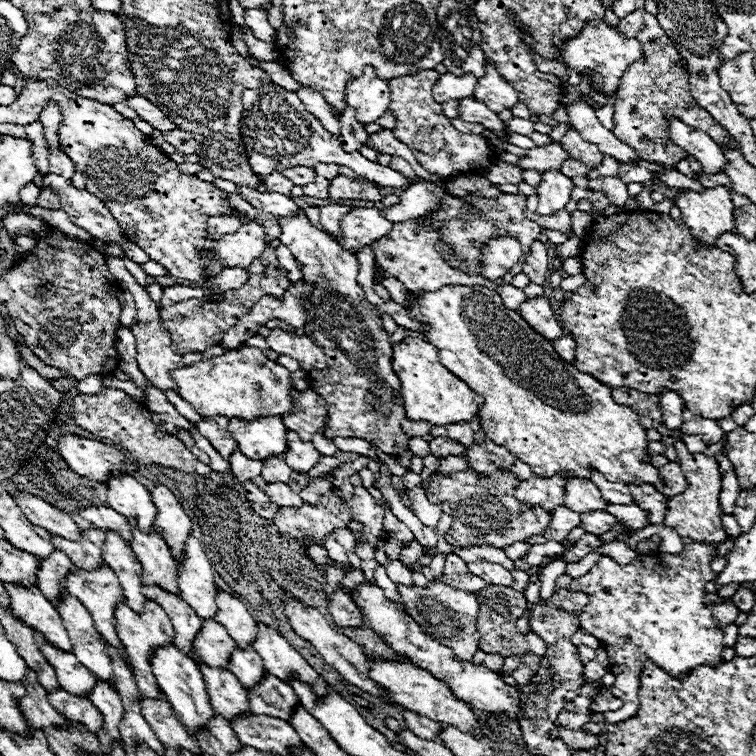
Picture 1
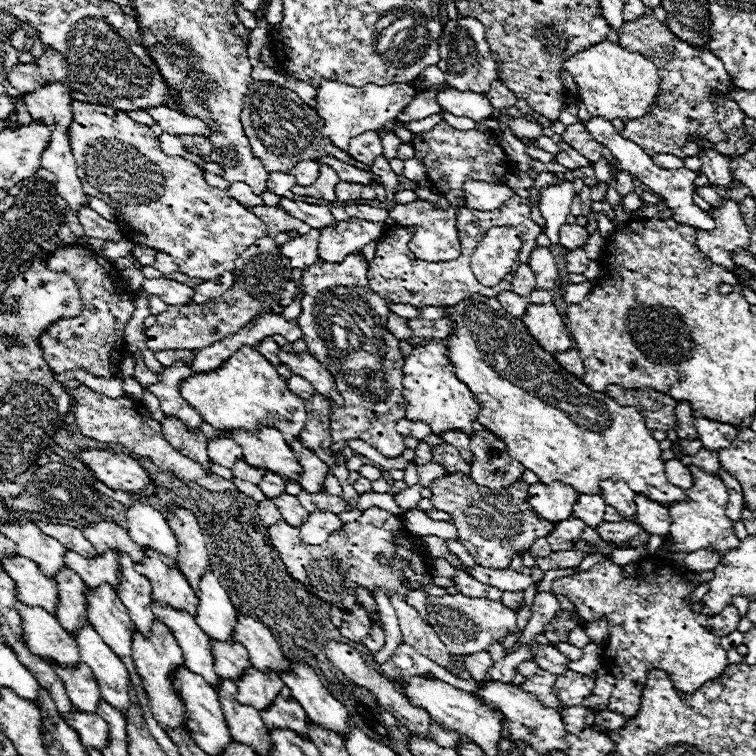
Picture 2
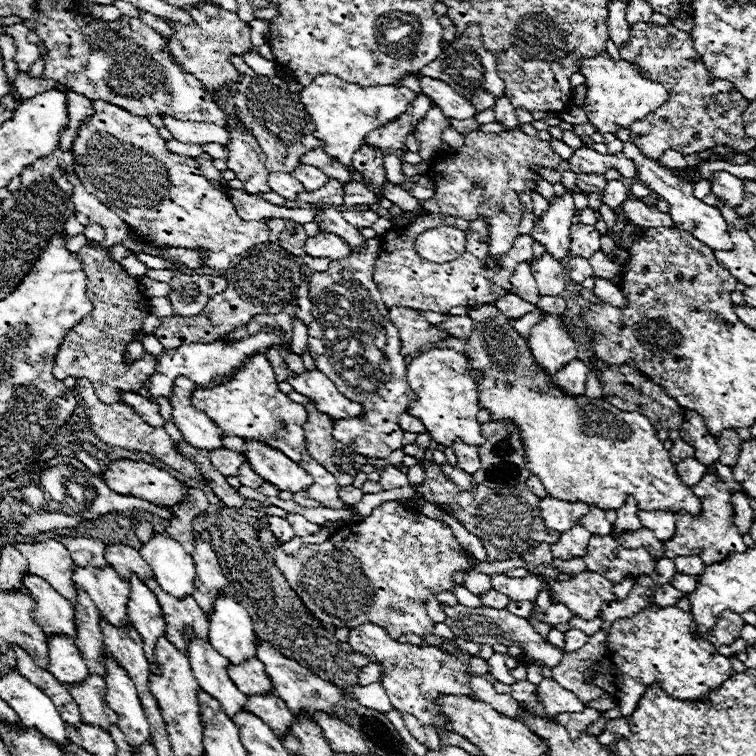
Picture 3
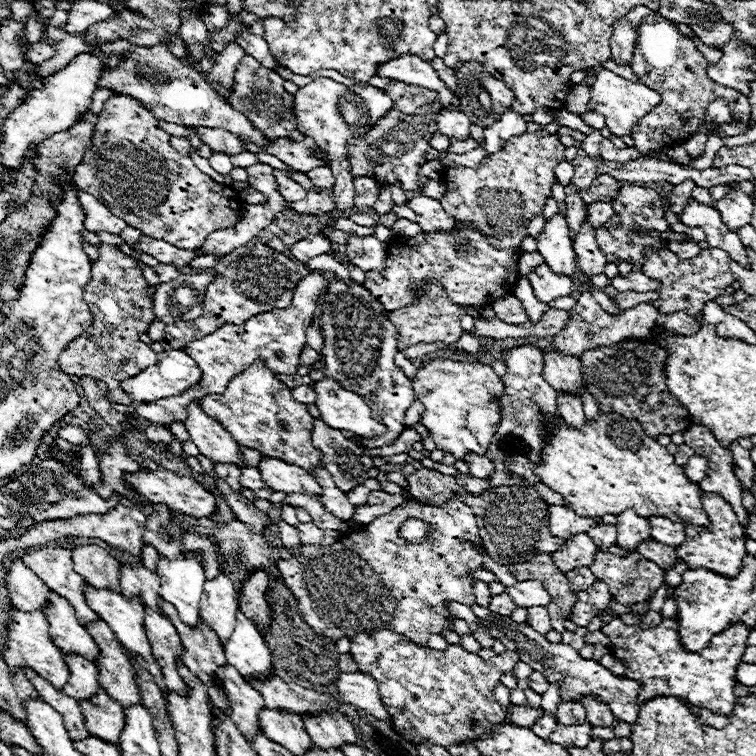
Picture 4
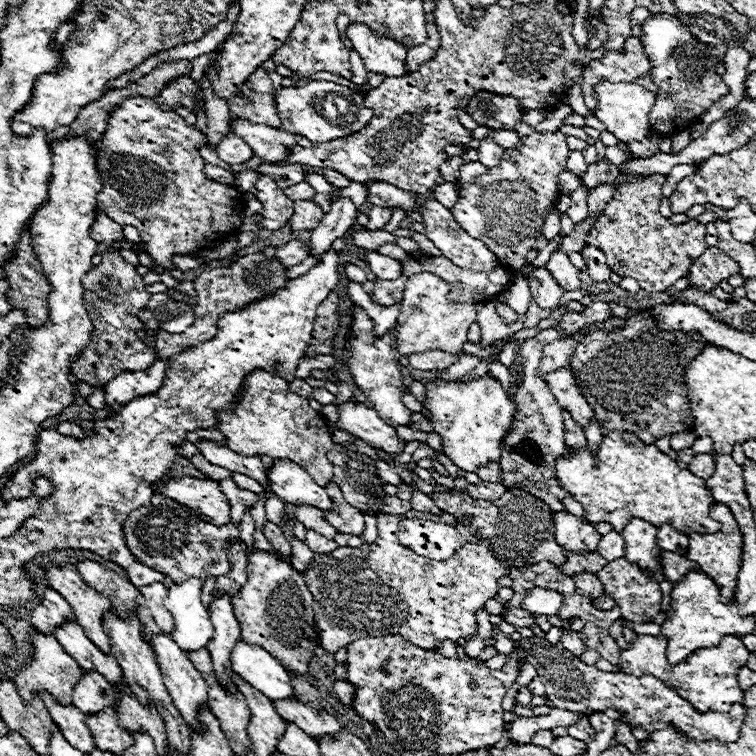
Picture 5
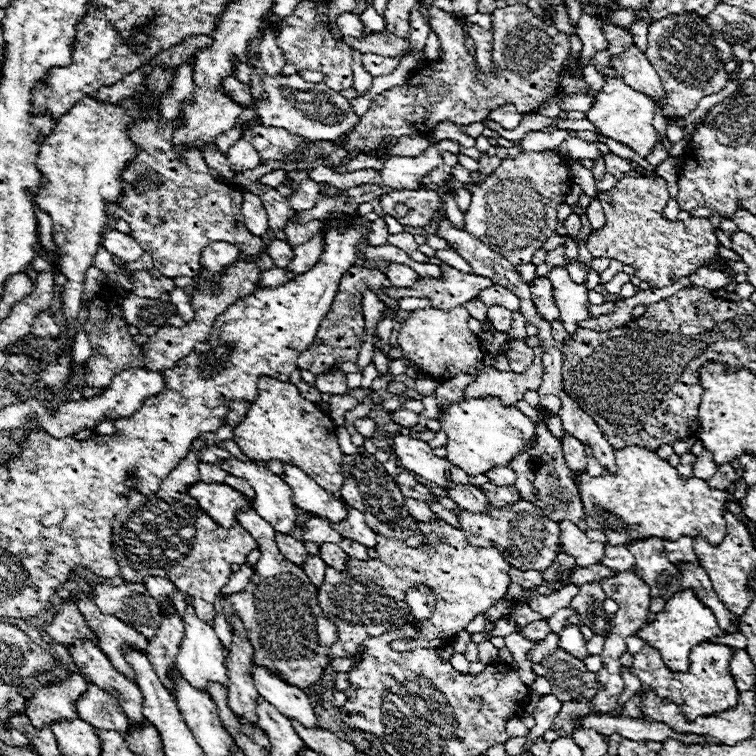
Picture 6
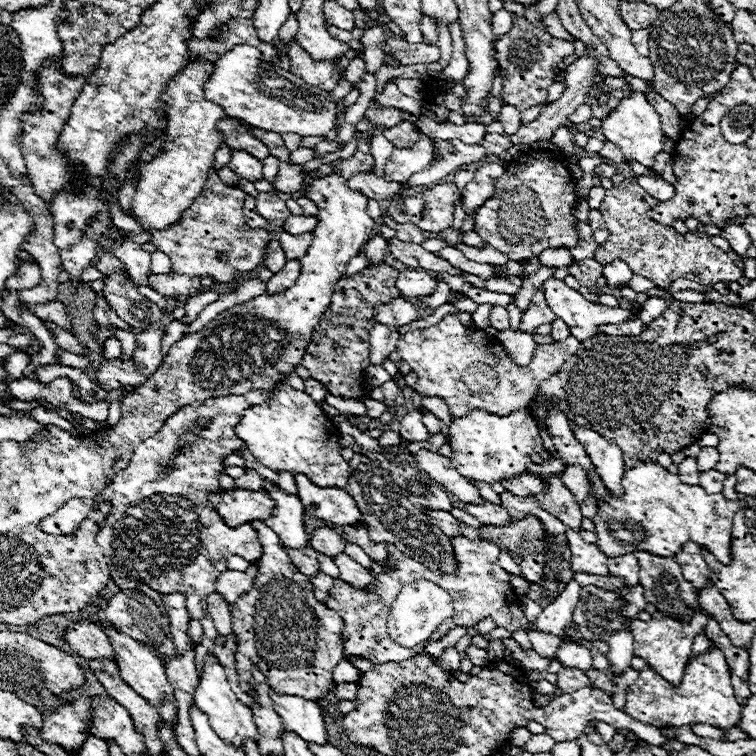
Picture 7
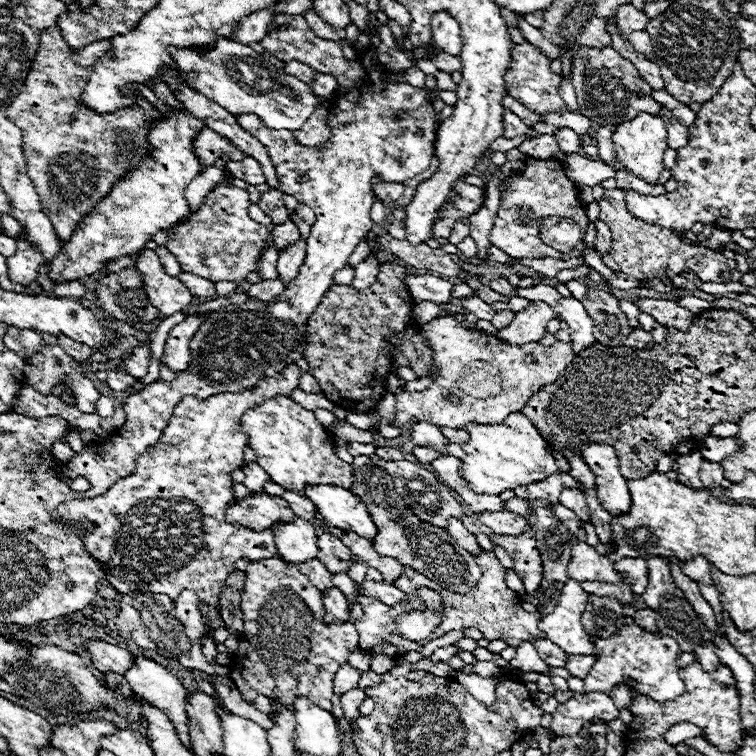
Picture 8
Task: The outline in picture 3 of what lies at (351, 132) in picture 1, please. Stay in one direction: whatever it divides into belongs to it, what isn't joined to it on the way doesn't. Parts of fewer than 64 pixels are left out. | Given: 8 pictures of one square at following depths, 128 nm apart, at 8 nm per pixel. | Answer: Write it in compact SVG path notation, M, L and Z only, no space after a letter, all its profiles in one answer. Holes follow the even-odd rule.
M362 144L356 152L356 156L352 158L352 166L364 176L364 180L368 180L368 184L372 186L372 190L376 192L378 198L382 198L382 190L386 184L382 162L384 160L382 160L380 150L374 150L366 144Z

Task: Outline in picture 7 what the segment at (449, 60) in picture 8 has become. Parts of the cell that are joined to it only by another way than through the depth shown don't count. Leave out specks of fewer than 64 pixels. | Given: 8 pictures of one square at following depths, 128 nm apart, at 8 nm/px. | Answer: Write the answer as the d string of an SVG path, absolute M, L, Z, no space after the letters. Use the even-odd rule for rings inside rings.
M386 32L384 50L398 54L398 60L402 64L430 64L440 60L440 48L436 44L410 44L406 40L400 40L392 32Z

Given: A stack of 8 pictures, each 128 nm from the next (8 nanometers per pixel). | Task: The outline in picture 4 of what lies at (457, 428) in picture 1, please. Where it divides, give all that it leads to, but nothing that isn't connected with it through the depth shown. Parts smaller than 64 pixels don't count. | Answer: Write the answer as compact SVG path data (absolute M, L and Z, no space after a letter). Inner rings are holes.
M470 452L470 454L466 454L464 462L468 464L470 474L472 474L474 478L482 478L482 480L486 480L486 478L494 472L494 464L492 464L486 456L476 456L476 454Z

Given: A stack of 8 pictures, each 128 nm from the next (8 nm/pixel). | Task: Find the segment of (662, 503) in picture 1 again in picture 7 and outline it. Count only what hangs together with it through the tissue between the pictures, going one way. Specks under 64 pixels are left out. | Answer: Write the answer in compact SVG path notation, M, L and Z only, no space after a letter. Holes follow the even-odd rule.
M686 544L676 556L674 560L680 564L682 574L688 582L692 582L692 586L696 590L704 588L704 584L712 584L710 580L710 568L706 564L706 560L702 558L702 552L696 544Z

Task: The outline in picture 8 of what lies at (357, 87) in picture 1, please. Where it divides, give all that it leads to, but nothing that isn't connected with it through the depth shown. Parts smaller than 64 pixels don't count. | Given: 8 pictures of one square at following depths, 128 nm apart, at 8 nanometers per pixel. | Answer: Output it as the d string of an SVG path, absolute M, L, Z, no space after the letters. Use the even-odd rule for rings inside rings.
M220 36L212 48L170 48L172 60L180 64L180 72L186 74L192 88L210 98L212 102L224 106L234 116L242 112L254 112L260 116L266 128L272 130L300 130L310 114L322 104L310 86L294 76L286 74L276 64L264 60L262 54L252 50L248 44L234 42ZM280 278L262 280L262 282L256 282L256 284L250 284L248 290L246 290L246 296L254 298L254 300L262 300L262 302L272 302L276 296L280 296L284 292L284 288L286 286L280 282Z

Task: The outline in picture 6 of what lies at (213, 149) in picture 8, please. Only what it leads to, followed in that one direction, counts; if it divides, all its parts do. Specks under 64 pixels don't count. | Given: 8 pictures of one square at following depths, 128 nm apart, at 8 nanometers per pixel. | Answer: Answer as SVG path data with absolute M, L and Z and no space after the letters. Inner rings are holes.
M516 4L498 8L492 14L492 60L496 64L494 74L474 74L474 60L464 48L464 30L458 20L440 8L430 6L430 26L440 38L444 56L440 60L428 62L418 70L418 76L404 86L394 86L384 94L374 96L370 110L362 116L362 124L356 126L346 138L346 150L334 148L330 142L308 142L300 136L290 134L282 128L266 128L260 124L250 124L244 130L244 140L248 140L256 152L260 152L262 160L282 160L288 156L296 142L304 144L302 162L312 162L322 156L332 156L334 164L342 164L342 158L348 156L350 150L368 152L382 146L384 136L404 136L404 134L428 134L432 128L444 120L450 120L458 126L478 122L492 108L500 108L504 104L514 104L520 114L532 112L538 108L550 94L556 94L560 72L564 70L566 56L570 54L568 36L556 30L552 20L538 20L528 6Z

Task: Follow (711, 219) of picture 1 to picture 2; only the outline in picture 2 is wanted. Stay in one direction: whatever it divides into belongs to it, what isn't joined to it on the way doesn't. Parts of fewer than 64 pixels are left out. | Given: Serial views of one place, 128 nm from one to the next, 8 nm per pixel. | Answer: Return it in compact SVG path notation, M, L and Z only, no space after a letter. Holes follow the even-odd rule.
M724 200L720 208L710 208L716 230L714 232L698 232L698 248L722 268L728 268L730 272L748 274L744 270L736 270L736 264L732 260L732 252L740 252L748 248L750 244L750 232L740 216L738 204L734 200Z

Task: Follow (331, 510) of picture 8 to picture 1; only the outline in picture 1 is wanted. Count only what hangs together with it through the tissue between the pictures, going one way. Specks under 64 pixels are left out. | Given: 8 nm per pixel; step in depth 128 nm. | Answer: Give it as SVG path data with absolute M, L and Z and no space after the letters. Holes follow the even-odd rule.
M266 416L252 422L242 422L234 418L228 424L228 432L238 442L238 450L250 460L282 456L288 450L288 430L278 416Z

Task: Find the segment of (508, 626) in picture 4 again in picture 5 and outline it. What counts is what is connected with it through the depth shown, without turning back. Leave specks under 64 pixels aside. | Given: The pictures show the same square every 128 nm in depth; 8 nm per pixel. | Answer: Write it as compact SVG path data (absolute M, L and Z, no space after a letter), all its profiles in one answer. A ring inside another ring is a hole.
M546 638L522 640L526 662L538 670L538 676L546 684L546 698L556 706L572 712L592 714L608 706L626 712L630 726L638 726L648 734L666 728L672 724L680 734L692 740L720 740L734 742L738 740L742 722L744 722L744 704L734 704L728 712L696 712L688 700L680 698L672 688L666 688L654 676L630 676L622 672L602 672L596 666L584 664L578 656L568 652L560 642L550 644Z

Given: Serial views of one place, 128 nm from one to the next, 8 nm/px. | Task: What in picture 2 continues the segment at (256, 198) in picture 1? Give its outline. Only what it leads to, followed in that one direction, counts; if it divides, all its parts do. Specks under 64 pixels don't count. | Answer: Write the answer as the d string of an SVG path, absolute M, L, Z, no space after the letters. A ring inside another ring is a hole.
M282 198L280 208L286 210L290 216L310 224L312 228L328 228L328 226L336 226L336 218L332 216L328 206L318 206L318 204L306 204L306 202L294 202L288 198Z

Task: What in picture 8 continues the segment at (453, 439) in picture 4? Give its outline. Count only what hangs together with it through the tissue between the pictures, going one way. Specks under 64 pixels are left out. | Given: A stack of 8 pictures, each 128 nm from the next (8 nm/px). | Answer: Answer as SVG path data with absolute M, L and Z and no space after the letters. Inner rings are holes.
M514 412L502 424L470 424L464 430L470 434L470 442L464 444L466 458L462 460L462 476L474 492L498 496L504 490L514 490L560 472L548 450L548 442L524 414Z

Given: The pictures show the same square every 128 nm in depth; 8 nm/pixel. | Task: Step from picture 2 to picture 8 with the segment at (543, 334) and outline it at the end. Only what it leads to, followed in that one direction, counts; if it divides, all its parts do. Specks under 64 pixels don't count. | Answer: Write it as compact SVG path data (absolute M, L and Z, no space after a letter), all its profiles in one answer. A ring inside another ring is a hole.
M584 444L582 456L596 476L596 488L600 488L600 504L604 504L610 516L622 516L624 512L628 512L632 498L628 482L620 474L614 448L608 444Z

